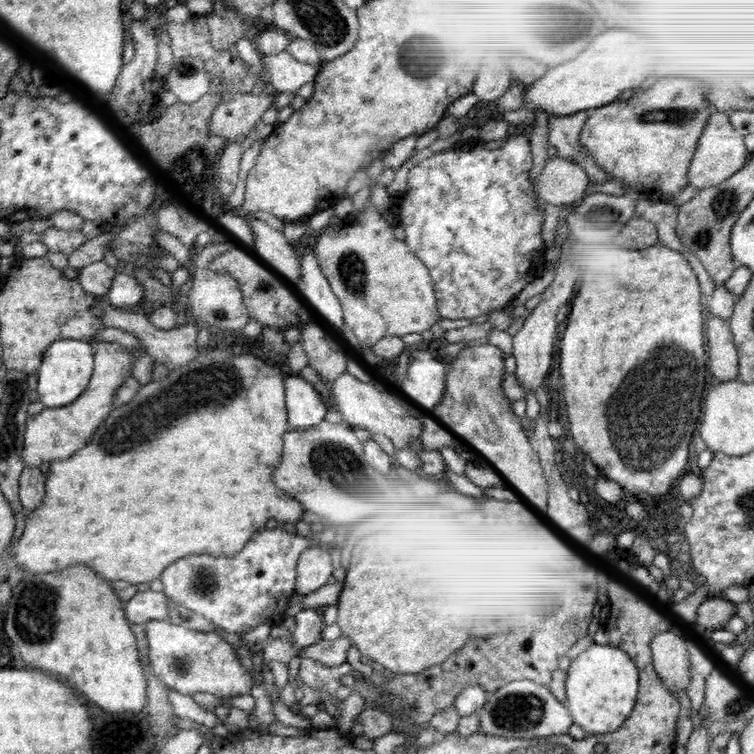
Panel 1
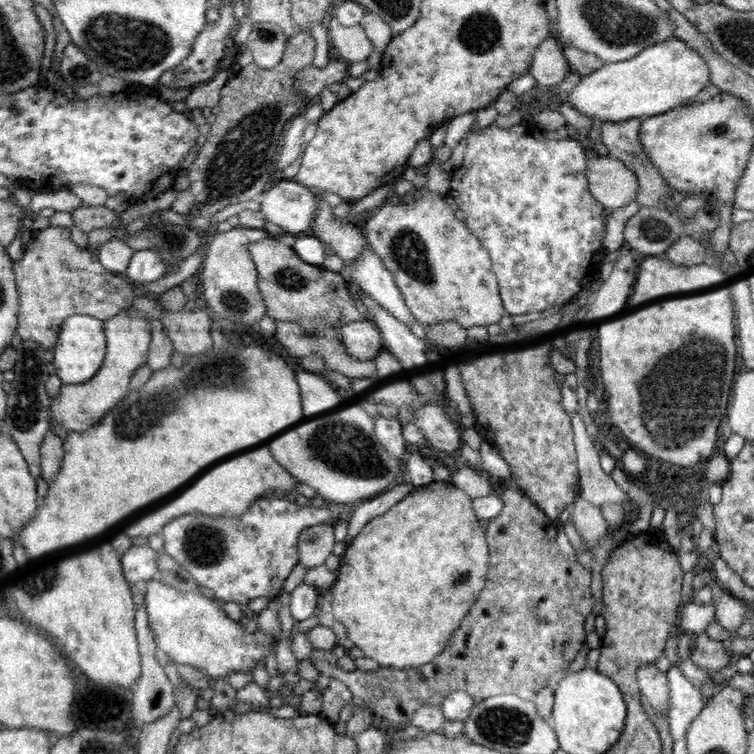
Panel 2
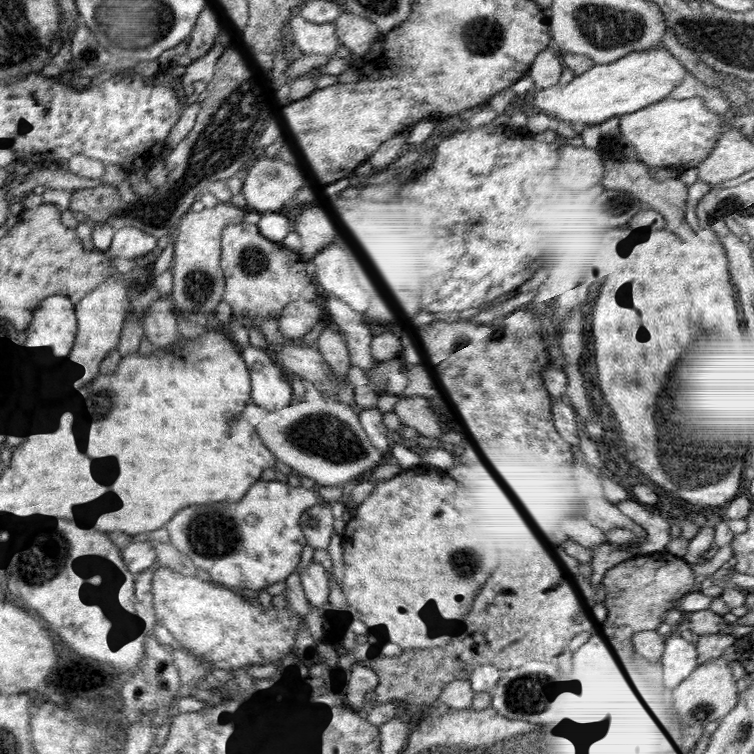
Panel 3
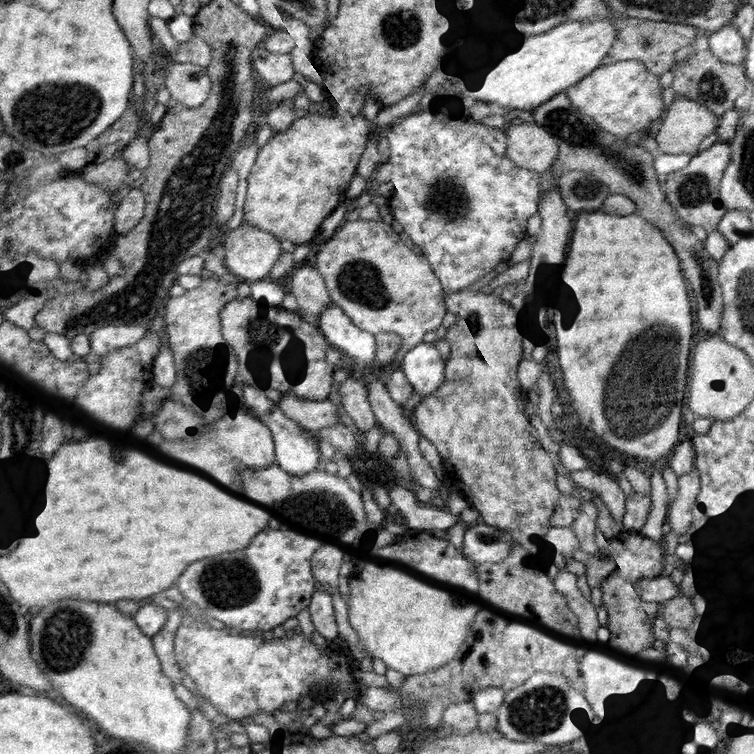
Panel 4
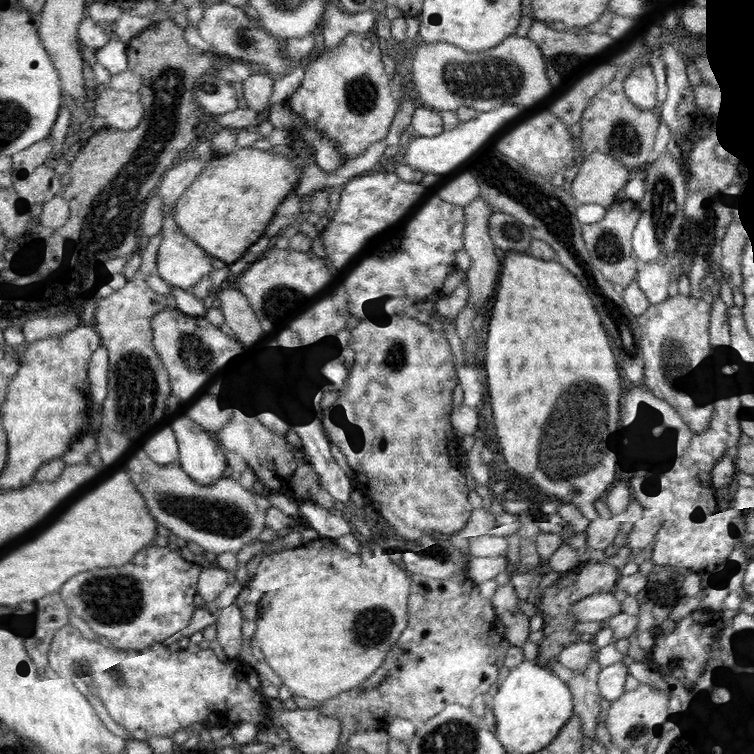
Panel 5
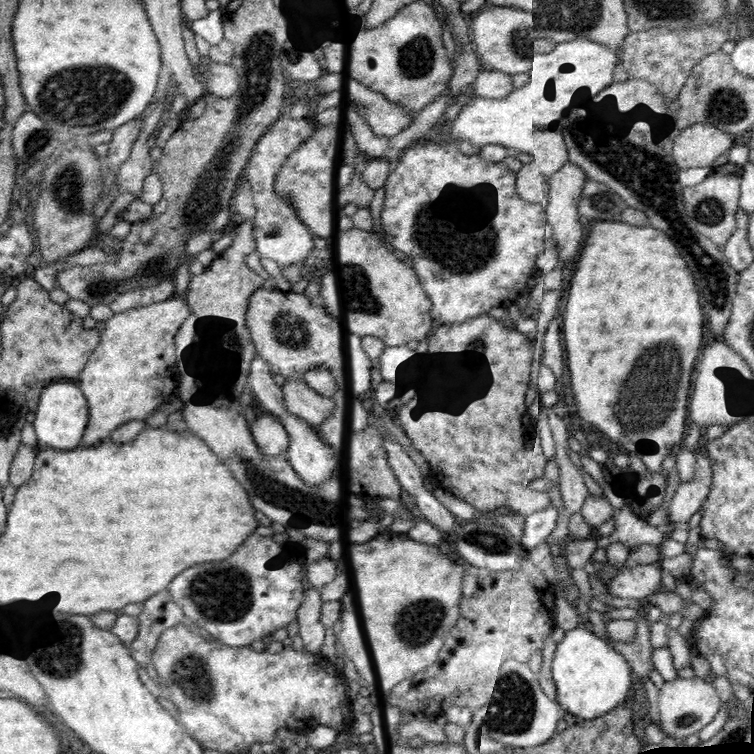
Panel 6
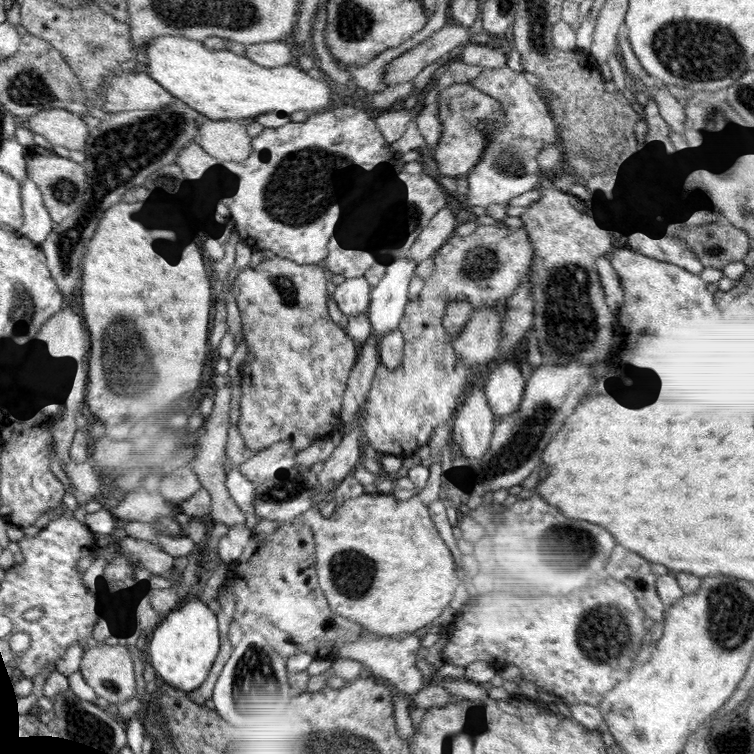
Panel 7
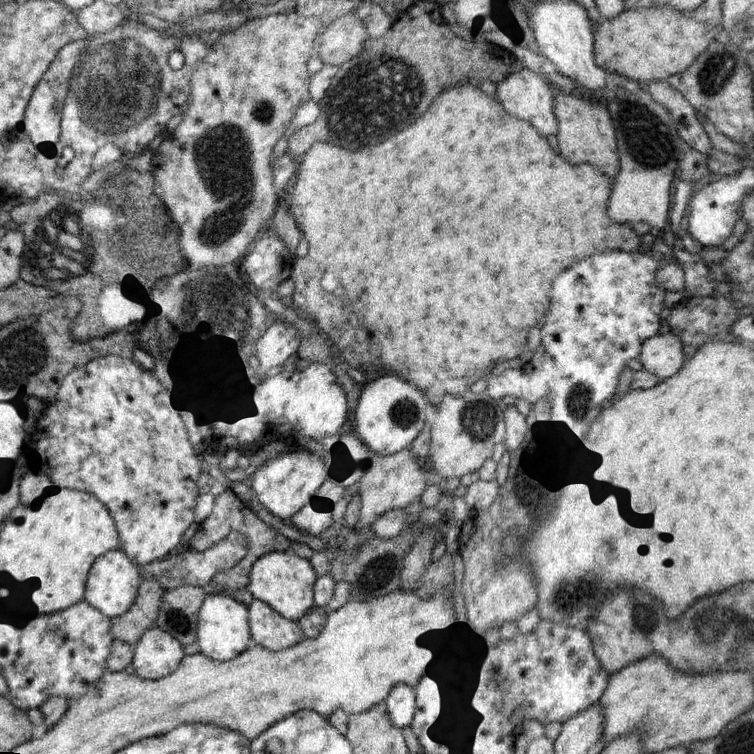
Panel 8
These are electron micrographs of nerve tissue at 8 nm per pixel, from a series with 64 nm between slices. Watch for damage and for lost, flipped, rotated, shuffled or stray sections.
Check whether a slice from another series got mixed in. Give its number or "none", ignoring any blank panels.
8

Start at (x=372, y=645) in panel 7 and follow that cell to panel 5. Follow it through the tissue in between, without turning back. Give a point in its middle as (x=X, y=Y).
(x=311, y=733)

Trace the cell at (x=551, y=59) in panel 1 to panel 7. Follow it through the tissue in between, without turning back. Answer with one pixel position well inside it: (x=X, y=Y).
(x=160, y=3)

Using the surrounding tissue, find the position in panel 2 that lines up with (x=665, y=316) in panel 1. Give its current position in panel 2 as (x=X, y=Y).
(x=699, y=304)

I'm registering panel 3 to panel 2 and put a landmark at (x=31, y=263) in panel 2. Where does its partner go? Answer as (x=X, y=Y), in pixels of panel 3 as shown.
(x=16, y=241)

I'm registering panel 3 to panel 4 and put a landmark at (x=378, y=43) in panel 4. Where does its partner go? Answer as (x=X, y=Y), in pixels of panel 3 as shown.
(x=458, y=46)

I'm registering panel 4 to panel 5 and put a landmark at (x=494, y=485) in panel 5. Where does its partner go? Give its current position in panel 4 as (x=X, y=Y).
(x=565, y=438)

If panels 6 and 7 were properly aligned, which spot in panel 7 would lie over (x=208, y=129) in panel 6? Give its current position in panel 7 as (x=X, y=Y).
(x=583, y=81)

